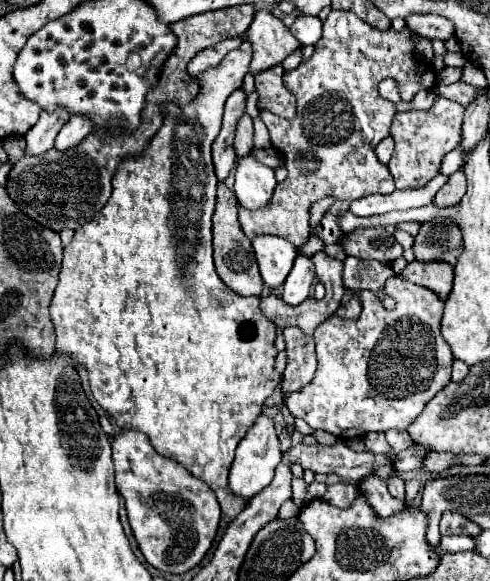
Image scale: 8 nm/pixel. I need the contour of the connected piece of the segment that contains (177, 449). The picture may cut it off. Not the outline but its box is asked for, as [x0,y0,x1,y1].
[51,39,281,521]

